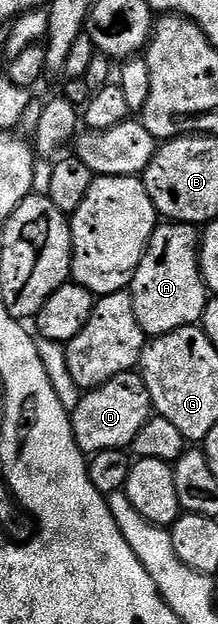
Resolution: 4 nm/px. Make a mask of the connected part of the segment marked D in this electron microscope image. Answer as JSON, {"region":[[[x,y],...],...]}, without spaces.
{"region":[[[124,378],[119,382],[107,383],[81,395],[84,397],[77,402],[76,412],[74,408],[71,417],[76,440],[85,453],[97,454],[112,449],[127,449],[133,445],[136,436],[153,415],[152,398],[143,379],[128,380],[130,379]]]}

